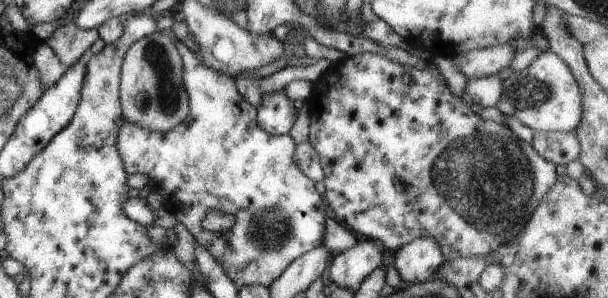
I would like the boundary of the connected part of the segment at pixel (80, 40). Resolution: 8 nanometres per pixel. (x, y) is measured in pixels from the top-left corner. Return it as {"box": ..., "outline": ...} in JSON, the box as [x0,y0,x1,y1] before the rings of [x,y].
{"box":[43,22,99,66],"outline":[[[69,22],[57,28],[55,33],[43,42],[55,51],[63,65],[73,66],[93,43],[99,41],[99,38],[97,28],[77,29],[73,22]]]}

